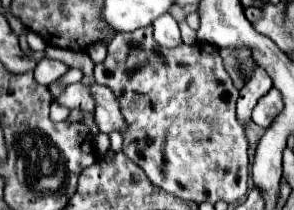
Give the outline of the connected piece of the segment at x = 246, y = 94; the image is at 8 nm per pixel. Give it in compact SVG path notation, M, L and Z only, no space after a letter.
M256 65L250 81L246 81L246 85L240 91L240 99L238 99L238 121L242 125L250 119L250 113L252 113L256 101L262 95L266 95L270 91L270 87L272 87L272 77L268 77L266 69Z

